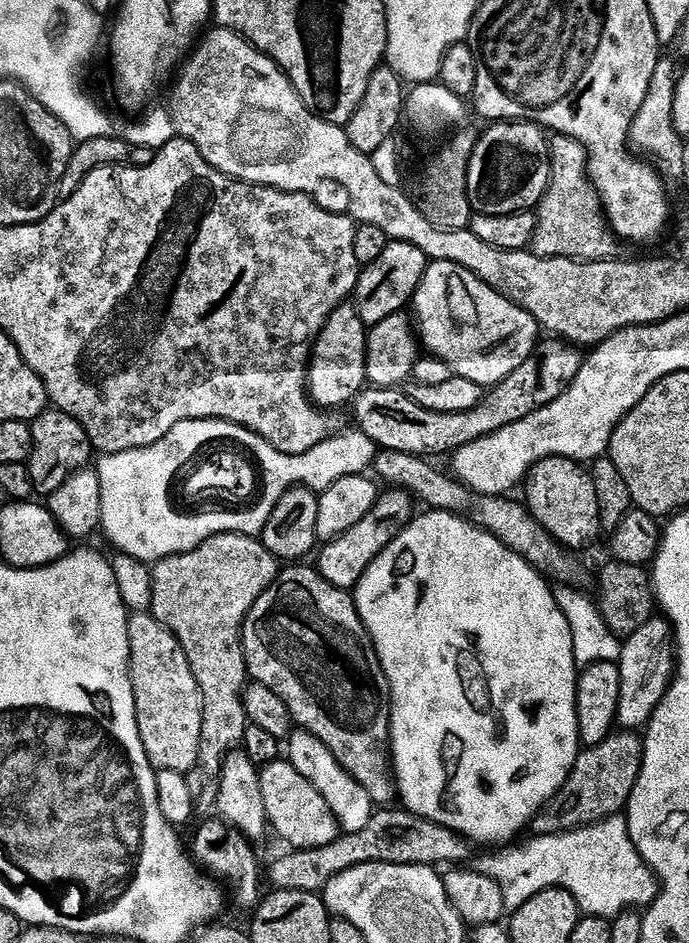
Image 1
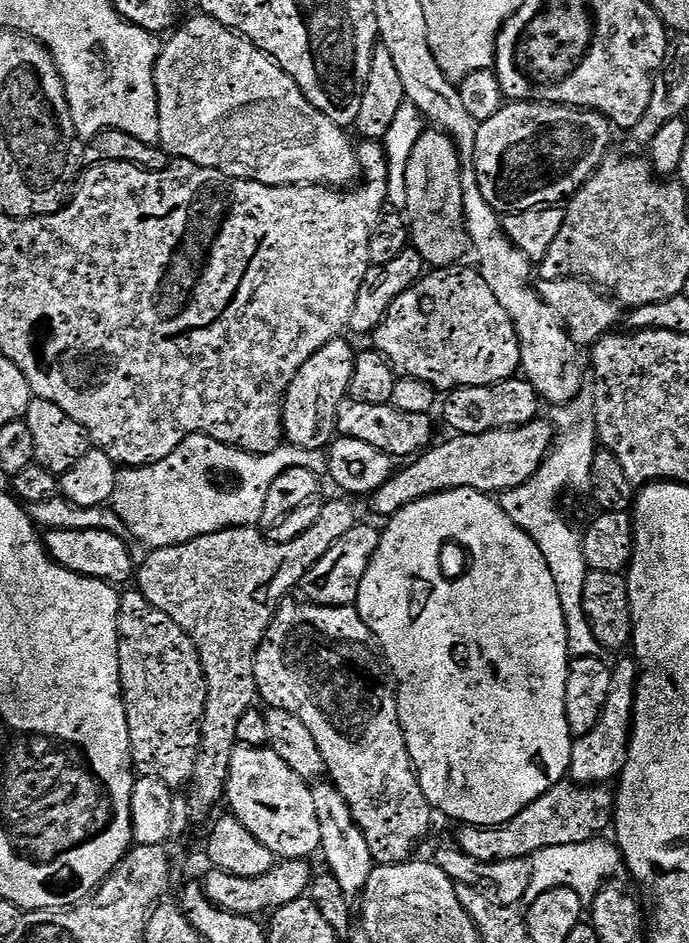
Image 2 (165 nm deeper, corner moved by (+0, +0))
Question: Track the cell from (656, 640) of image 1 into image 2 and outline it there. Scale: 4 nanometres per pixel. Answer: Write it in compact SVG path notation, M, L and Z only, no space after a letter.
M635 659L620 660L612 668L612 681L610 682L609 697L606 698L605 708L594 724L594 728L585 736L575 737L572 746L572 757L568 771L571 779L578 784L603 784L615 781L623 772L628 757L628 747L632 741L632 711L636 701L636 682L638 679L638 665Z

